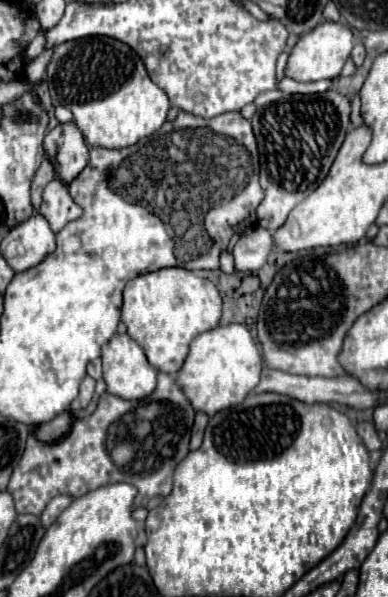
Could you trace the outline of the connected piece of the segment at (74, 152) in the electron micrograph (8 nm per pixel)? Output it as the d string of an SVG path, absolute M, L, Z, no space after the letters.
M62 123L52 133L58 143L56 153L56 173L64 181L72 181L88 163L88 145L76 123Z

